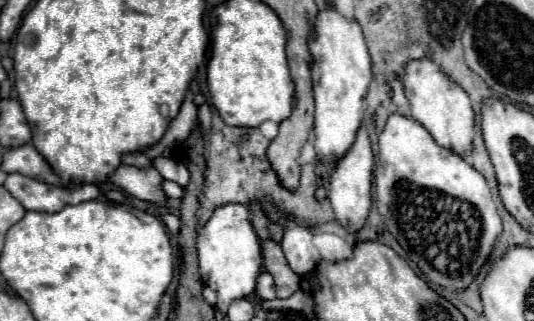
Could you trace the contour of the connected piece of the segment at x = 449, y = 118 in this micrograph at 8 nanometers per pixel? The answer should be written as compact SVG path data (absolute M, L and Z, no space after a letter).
M430 58L410 60L404 68L404 92L410 102L410 116L418 120L432 138L456 154L466 154L474 138L474 110L468 94L442 72L442 68Z

